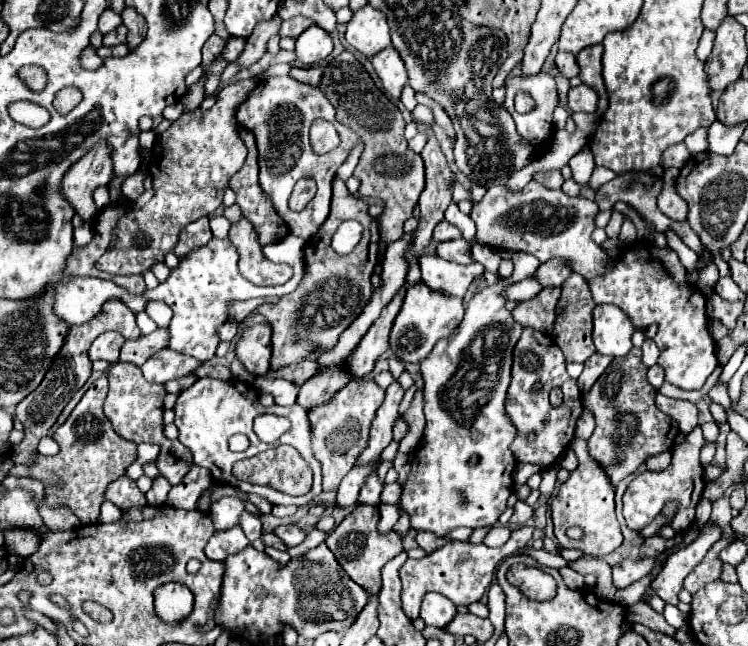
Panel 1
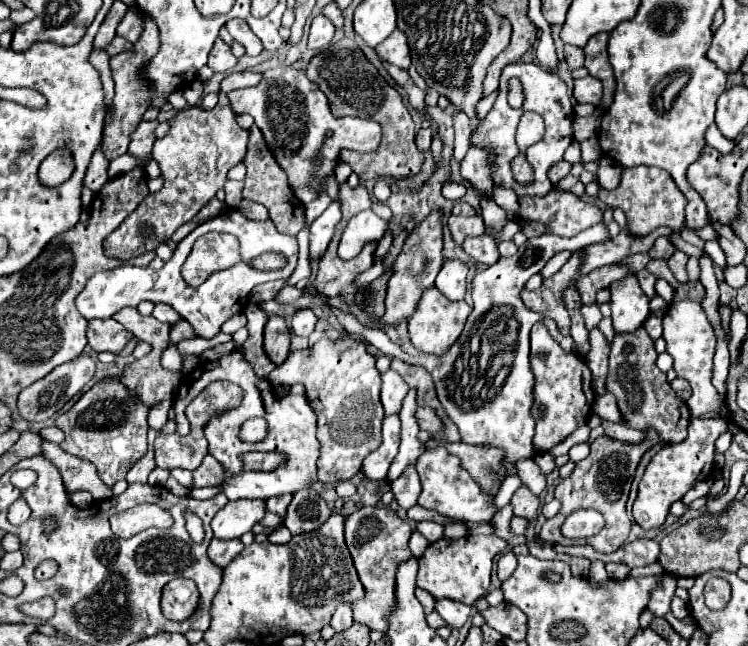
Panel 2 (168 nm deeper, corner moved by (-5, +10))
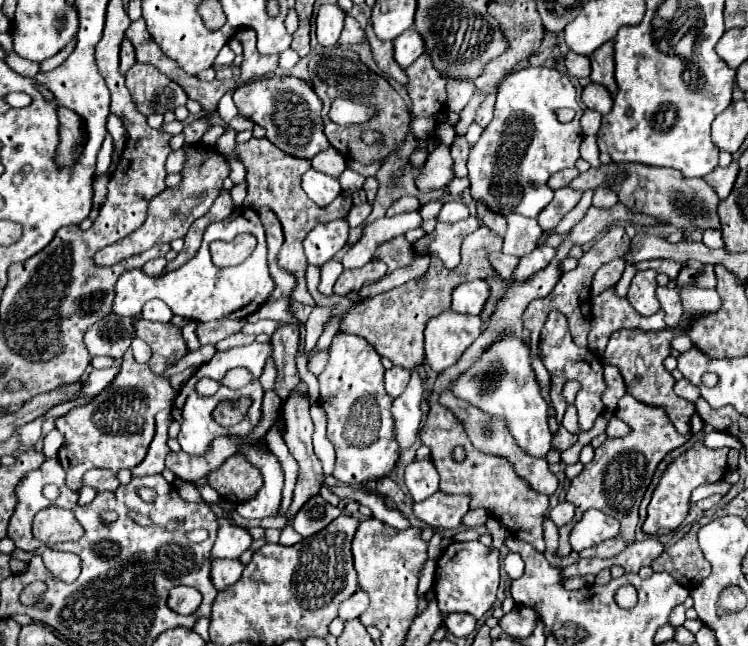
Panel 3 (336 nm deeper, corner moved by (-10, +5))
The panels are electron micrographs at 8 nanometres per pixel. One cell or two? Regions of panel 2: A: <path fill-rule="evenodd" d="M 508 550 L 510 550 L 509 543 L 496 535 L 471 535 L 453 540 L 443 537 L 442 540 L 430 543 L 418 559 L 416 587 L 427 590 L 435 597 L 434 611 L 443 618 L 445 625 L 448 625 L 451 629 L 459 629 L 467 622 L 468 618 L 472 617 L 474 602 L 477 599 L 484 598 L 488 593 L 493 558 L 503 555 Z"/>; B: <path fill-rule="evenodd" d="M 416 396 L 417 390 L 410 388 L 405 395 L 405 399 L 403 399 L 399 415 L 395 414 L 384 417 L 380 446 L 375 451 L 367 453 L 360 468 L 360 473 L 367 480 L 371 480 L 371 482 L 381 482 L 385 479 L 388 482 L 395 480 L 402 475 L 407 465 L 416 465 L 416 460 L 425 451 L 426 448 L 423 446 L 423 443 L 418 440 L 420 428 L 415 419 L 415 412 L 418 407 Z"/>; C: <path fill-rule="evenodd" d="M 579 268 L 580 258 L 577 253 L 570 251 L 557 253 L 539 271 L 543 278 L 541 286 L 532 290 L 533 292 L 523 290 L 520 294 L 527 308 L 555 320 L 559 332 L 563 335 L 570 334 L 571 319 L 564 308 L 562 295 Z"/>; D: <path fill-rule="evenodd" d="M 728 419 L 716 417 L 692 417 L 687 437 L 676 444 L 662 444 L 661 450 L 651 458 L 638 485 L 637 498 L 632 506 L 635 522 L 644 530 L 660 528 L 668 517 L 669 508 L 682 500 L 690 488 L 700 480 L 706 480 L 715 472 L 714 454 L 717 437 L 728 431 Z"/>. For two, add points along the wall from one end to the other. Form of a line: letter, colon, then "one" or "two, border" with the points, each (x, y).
A: two, border (435, 599), (448, 597), (471, 605)
B: two, border (399, 415), (399, 444), (395, 455), (388, 465), (386, 478)
C: two, border (572, 253), (556, 272), (543, 279)
D: one

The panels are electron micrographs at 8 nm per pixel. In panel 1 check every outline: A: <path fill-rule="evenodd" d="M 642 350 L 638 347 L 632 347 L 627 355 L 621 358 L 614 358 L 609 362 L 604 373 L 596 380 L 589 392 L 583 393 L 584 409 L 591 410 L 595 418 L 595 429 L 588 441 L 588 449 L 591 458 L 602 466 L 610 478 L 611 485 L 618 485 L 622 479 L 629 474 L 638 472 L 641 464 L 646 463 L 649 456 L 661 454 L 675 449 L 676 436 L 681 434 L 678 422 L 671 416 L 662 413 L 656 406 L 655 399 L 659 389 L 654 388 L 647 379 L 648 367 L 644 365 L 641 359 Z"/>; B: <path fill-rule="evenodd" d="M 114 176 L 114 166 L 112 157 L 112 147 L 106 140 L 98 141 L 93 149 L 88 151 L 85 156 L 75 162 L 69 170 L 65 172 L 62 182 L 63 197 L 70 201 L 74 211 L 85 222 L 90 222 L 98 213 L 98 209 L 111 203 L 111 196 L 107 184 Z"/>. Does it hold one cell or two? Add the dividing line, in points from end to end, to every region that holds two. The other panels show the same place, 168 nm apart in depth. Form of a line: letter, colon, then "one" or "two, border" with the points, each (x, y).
A: one
B: two, border (106, 185), (100, 185), (92, 193), (92, 199), (97, 209)

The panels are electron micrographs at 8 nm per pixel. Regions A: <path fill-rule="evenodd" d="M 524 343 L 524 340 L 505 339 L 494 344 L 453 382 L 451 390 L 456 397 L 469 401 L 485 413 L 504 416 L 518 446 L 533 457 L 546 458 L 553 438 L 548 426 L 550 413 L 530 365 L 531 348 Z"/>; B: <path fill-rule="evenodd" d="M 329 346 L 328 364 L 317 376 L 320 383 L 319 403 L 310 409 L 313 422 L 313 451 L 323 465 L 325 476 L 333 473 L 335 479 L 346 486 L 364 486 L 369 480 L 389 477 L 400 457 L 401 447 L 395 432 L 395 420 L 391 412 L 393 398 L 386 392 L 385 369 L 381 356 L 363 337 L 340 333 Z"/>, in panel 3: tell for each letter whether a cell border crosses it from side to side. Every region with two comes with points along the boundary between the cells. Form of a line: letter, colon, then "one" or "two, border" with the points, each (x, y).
A: one
B: two, border (318, 405), (325, 413), (326, 435), (334, 450), (333, 472)

